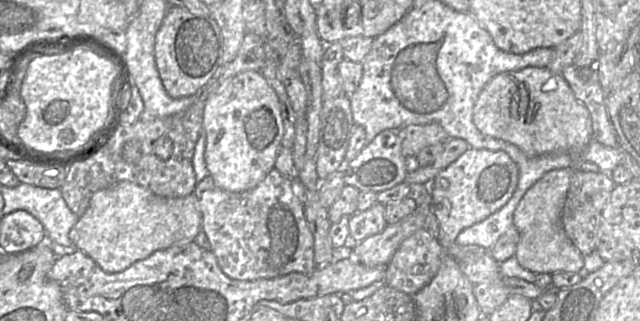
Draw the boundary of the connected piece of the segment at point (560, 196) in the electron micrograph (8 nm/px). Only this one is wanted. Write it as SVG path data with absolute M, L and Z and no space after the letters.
M565 168L547 172L526 192L514 212L513 225L519 233L515 257L524 269L535 274L579 273L584 266L584 256L562 226L562 208L571 172Z

